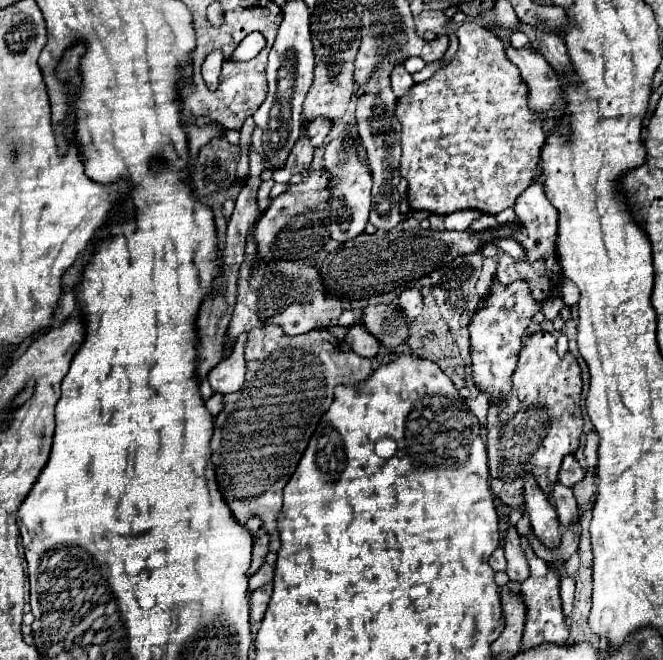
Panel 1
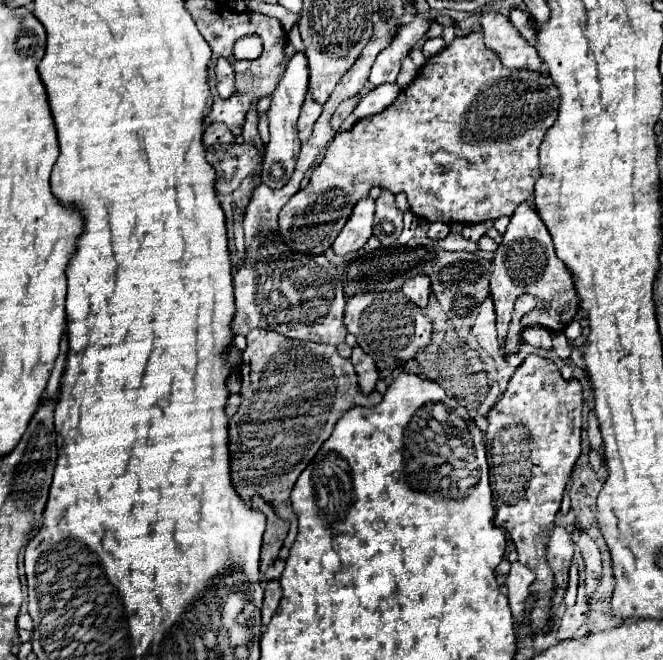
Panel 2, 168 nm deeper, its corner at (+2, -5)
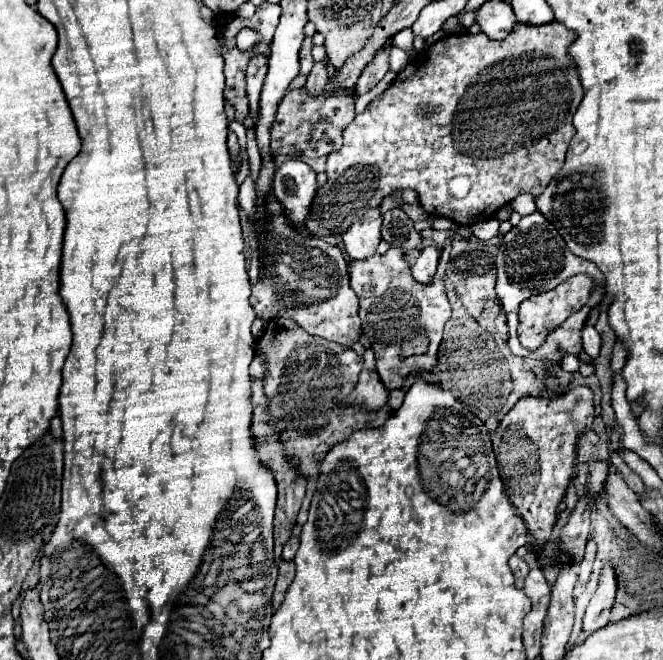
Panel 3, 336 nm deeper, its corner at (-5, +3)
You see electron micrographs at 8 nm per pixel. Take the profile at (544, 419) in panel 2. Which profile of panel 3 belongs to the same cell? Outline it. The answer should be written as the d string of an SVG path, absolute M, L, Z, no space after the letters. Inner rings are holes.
M546 372L544 384L542 396L522 396L490 434L506 494L536 540L536 548L544 548L552 536L558 504L574 476L578 440L594 420L594 392L588 386L576 386L558 394L560 382L552 372Z

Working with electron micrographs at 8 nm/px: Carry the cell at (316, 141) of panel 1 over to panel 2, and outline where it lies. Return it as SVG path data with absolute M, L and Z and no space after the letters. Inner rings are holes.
M355 96L355 98L349 98L349 100L345 100L345 102L341 102L339 104L339 108L335 110L335 116L331 118L331 126L333 128L337 128L339 130L339 126L341 126L341 122L357 108L357 104L359 104L359 100L361 100L361 96Z

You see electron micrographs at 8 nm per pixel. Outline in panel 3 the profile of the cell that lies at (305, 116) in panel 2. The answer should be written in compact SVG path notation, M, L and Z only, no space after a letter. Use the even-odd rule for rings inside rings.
M316 62L312 72L308 74L308 80L306 80L306 90L312 92L312 94L322 94L326 90L326 84L328 84L328 72L326 72L326 66L322 62Z

